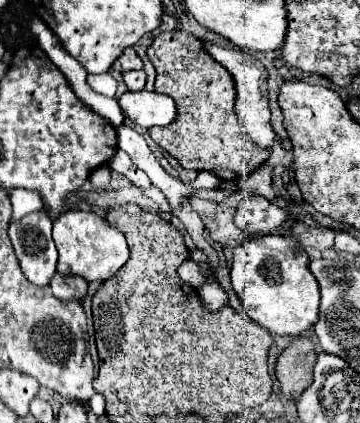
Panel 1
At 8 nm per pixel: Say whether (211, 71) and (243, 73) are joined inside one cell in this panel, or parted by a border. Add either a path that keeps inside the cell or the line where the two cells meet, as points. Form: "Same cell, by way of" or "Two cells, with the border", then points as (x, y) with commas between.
Two cells, with the border (203, 43), (205, 51), (208, 51), (224, 68), (227, 68), (228, 72), (234, 77), (234, 80)

